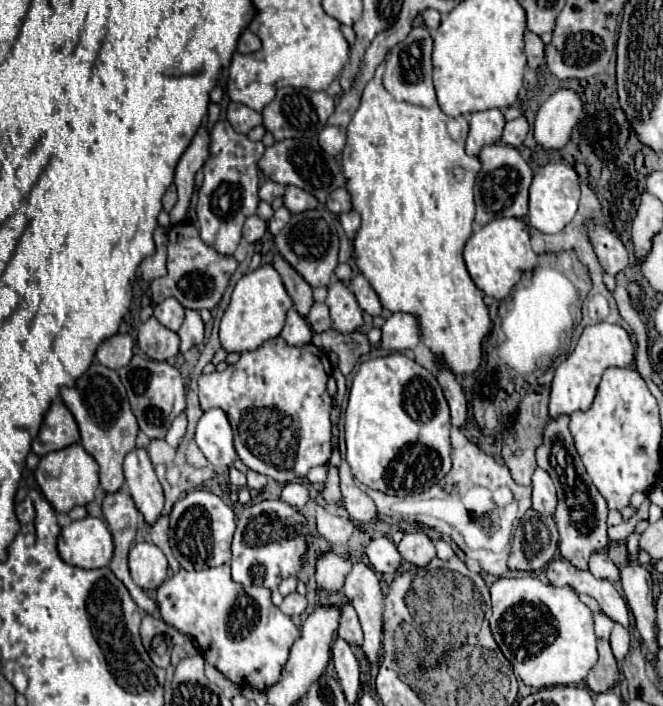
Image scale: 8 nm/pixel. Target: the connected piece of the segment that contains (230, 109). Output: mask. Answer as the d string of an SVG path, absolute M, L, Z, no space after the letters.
M230 103L226 107L226 117L236 133L248 133L252 127L262 125L262 115L250 107L244 107L242 103Z

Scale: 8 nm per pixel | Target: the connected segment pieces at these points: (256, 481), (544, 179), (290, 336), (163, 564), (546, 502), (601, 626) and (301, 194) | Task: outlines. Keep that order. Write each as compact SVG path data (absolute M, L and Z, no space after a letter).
M248 471L246 477L248 477L248 487L250 487L250 489L260 491L260 489L266 487L266 481L268 481L268 479L266 479L264 475L260 475L260 473L256 473L256 471Z
M546 163L534 175L532 185L530 185L528 223L532 227L536 227L538 231L542 231L542 233L558 233L576 215L578 199L580 199L580 183L578 183L576 171L568 165L562 165L562 163Z
M290 309L290 311L288 311L288 317L286 317L286 325L284 325L280 337L282 337L288 345L304 347L304 345L308 345L310 339L312 339L312 329L308 327L306 319L296 313L296 309Z
M136 543L128 557L130 575L144 591L158 589L168 575L168 561L154 543Z
M536 467L532 475L532 507L544 515L552 515L556 509L556 487L550 475L540 467Z
M596 613L596 615L594 615L594 623L596 623L596 637L608 641L610 631L612 631L612 627L614 627L614 621L608 619L608 617L604 617L602 613Z
M286 187L286 193L284 193L284 207L286 207L290 213L302 213L302 211L314 209L316 205L318 205L316 197L308 195L304 189Z

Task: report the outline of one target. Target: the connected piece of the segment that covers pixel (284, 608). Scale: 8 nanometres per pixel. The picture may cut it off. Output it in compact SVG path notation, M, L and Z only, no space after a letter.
M290 593L288 597L284 597L284 603L280 605L280 611L286 615L302 615L306 611L306 597L298 595L298 593Z

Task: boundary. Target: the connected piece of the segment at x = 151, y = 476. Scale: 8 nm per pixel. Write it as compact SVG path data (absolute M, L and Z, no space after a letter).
M132 449L126 455L124 477L138 511L144 515L146 523L152 525L162 513L164 493L146 449Z

